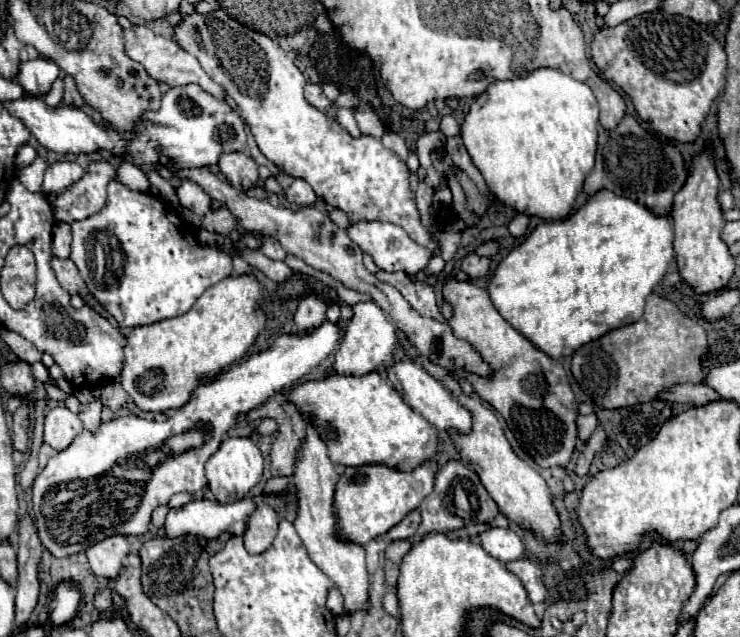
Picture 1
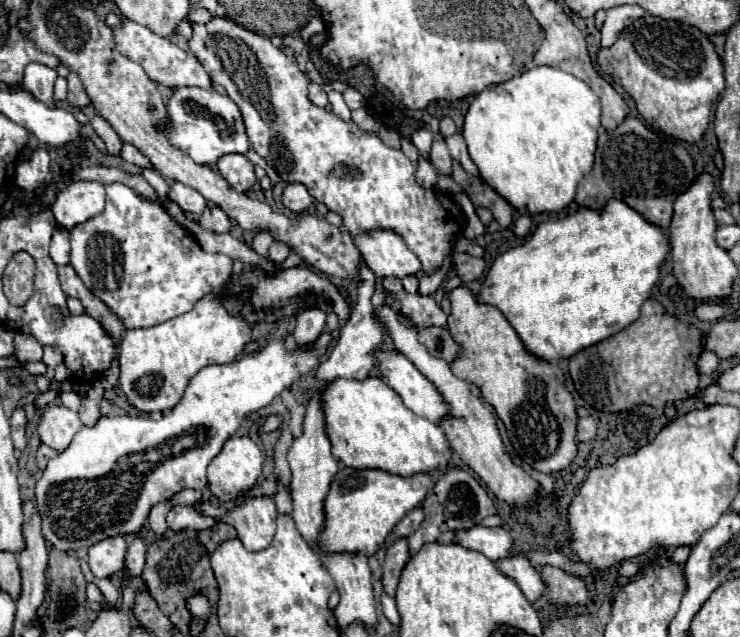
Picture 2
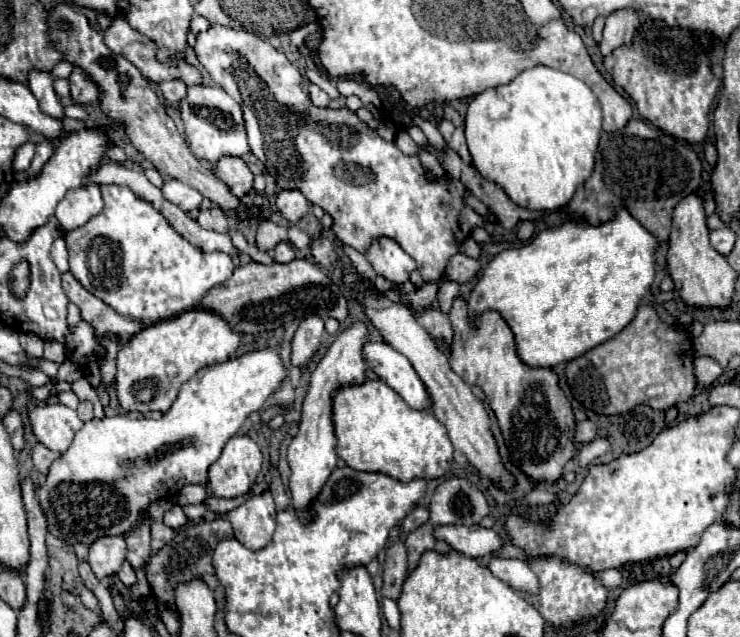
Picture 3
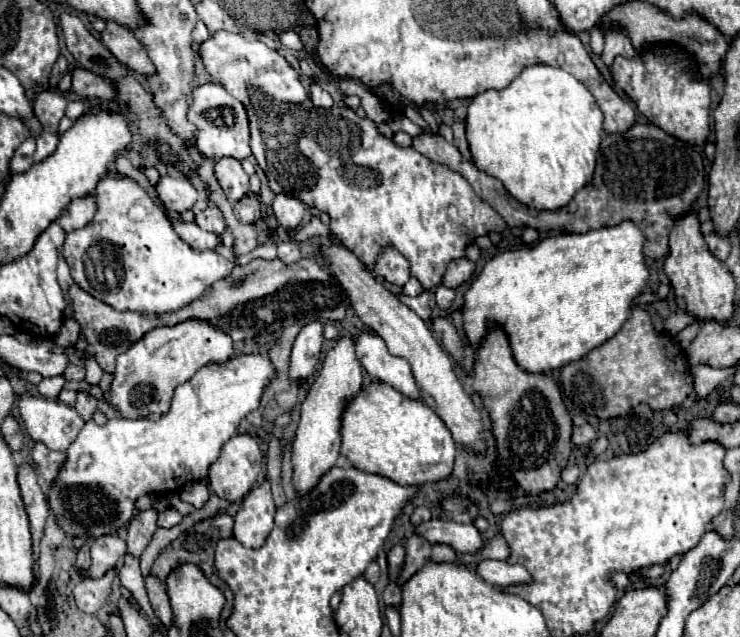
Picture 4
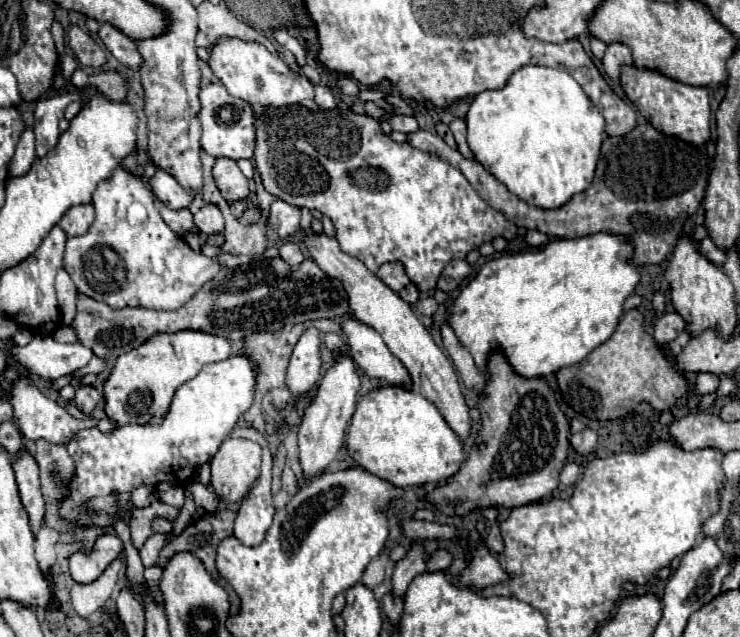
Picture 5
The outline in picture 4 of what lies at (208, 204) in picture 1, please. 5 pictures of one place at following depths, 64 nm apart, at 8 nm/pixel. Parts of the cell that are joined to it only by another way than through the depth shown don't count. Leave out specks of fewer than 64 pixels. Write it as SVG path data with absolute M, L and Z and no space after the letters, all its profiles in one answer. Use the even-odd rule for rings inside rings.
M164 174L160 176L160 182L156 184L156 190L160 194L160 200L176 212L186 212L194 206L194 202L198 200L198 190L190 184L188 178L184 176L170 176Z

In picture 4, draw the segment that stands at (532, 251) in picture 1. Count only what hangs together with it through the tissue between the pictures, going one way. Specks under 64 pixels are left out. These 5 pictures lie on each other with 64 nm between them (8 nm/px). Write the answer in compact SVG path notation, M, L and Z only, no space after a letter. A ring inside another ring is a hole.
M622 220L616 226L604 226L590 230L586 234L552 234L542 238L532 248L510 250L494 256L482 268L476 282L468 288L464 296L462 316L464 332L470 344L476 348L486 336L492 322L500 324L510 338L514 360L526 372L552 372L568 362L580 360L592 348L604 344L612 338L628 320L634 300L642 294L650 272L646 268L644 256L646 236L632 224L632 220Z

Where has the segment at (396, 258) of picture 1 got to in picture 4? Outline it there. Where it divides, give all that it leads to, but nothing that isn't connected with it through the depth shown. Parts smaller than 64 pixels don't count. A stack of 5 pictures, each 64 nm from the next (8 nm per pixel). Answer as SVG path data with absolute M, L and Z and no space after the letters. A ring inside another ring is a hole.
M384 246L376 264L374 272L384 276L388 282L404 286L410 278L410 262L392 246Z

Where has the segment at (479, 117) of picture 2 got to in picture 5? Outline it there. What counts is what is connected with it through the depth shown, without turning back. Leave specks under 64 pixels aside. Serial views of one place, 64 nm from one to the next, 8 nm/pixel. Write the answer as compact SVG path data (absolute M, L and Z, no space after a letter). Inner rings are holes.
M524 66L512 74L502 90L486 90L478 94L466 114L468 146L474 158L496 176L514 196L538 208L560 208L576 192L590 186L600 154L604 118L582 86L564 70L548 66Z

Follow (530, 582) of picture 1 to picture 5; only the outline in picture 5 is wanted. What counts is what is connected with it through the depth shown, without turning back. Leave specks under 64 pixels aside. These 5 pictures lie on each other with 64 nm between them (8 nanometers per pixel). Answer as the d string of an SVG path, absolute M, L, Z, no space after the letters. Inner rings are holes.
M478 544L468 570L464 570L458 576L458 584L468 586L468 588L486 588L486 586L500 584L508 578L510 578L510 574L498 564L498 560L494 556L490 556L486 546Z

